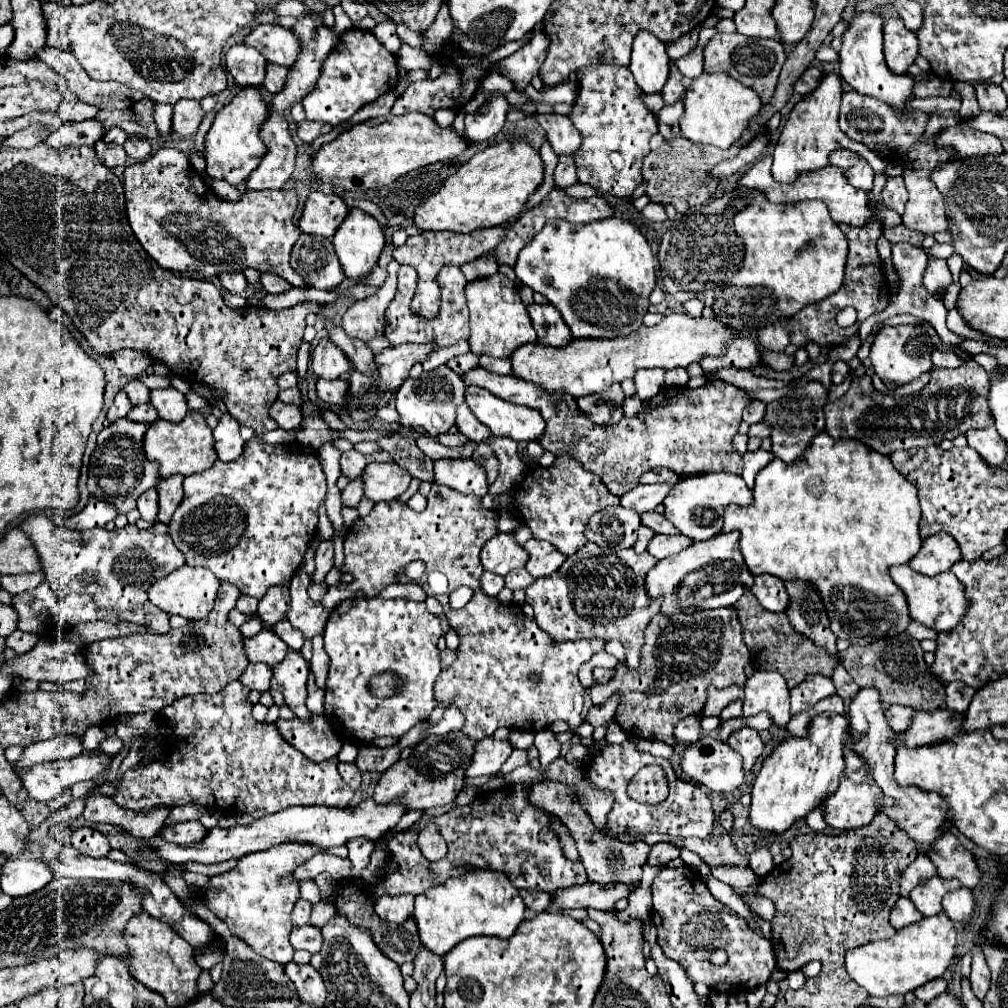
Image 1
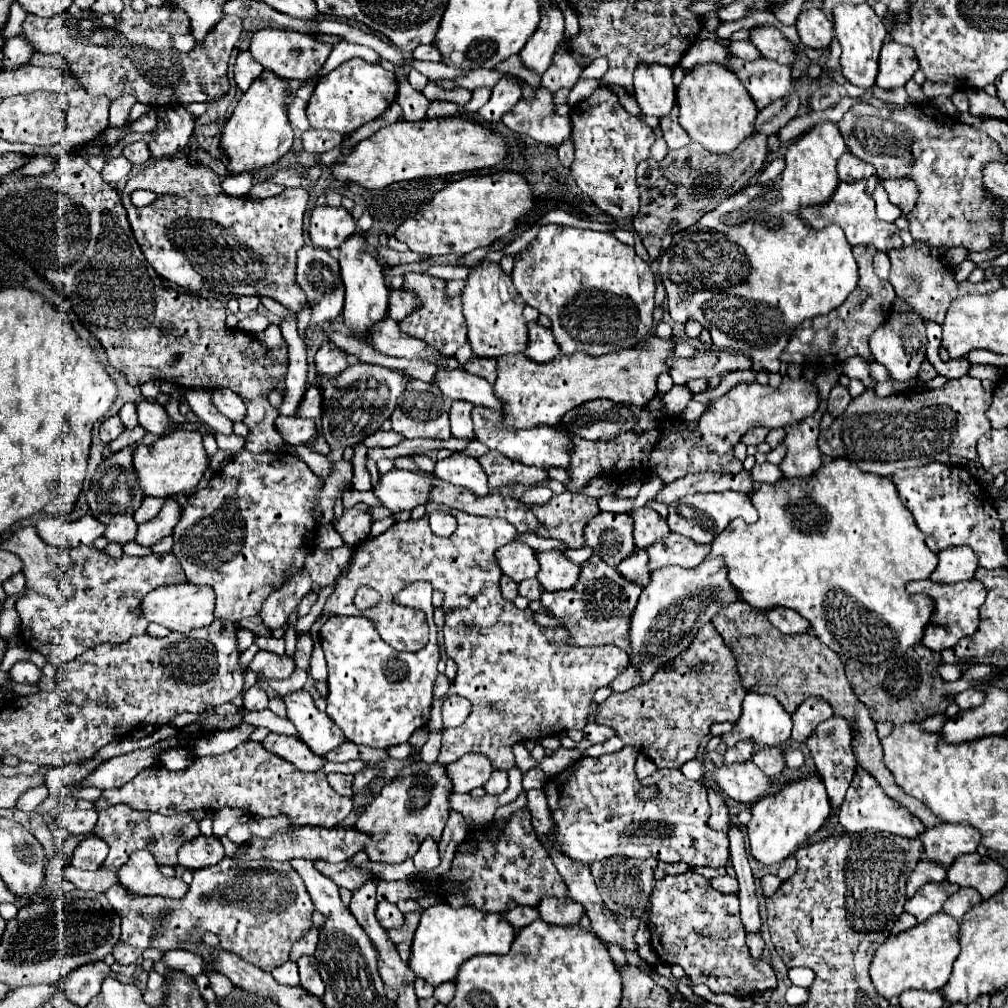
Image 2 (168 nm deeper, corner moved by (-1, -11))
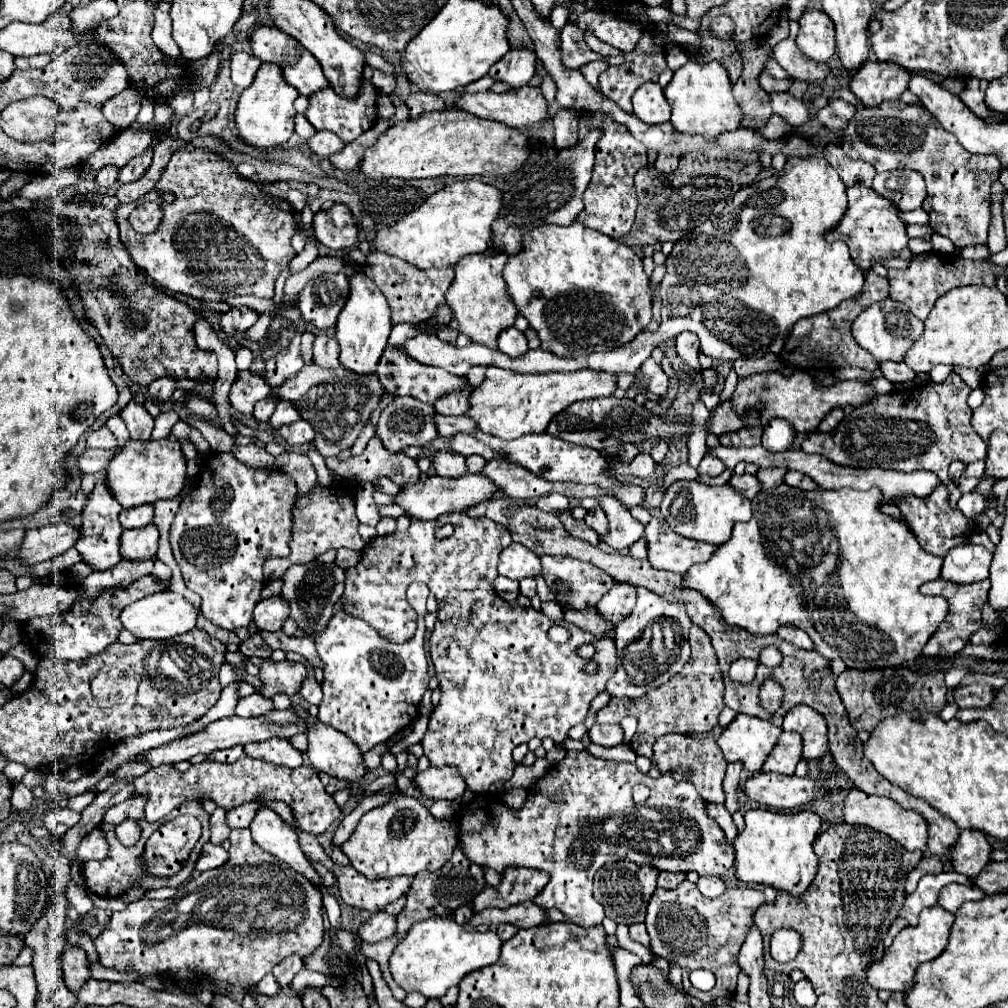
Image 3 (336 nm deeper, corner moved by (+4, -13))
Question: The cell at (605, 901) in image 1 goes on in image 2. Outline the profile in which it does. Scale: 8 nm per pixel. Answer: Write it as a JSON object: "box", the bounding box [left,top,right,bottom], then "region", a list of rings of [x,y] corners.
{"box":[536,896,586,926],"region":[[[564,896],[564,898],[542,898],[542,902],[538,902],[536,910],[540,910],[540,920],[544,920],[546,924],[554,924],[554,926],[570,926],[570,924],[578,924],[580,916],[586,914],[584,906],[574,902],[572,898]]]}

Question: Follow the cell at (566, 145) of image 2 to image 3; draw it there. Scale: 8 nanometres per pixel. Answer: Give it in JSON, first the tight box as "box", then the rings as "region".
{"box":[553,110,577,150],"region":[[[559,110],[553,116],[555,124],[555,150],[563,150],[569,146],[575,146],[577,136],[577,112],[573,110]]]}

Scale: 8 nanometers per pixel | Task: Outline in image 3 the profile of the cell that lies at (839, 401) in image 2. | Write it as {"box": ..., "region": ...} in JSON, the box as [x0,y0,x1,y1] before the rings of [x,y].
{"box":[819,408,843,432],"region":[[[833,408],[833,412],[829,412],[825,416],[825,420],[819,424],[819,432],[831,432],[843,418],[843,408]]]}

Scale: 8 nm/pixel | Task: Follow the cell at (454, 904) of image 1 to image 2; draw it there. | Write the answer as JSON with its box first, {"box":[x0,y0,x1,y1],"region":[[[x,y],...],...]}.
{"box":[408,904,514,986],"region":[[[434,904],[422,912],[418,930],[414,934],[408,968],[416,974],[416,978],[422,978],[432,986],[440,986],[444,982],[452,982],[458,968],[472,956],[506,954],[514,934],[514,928],[502,920],[500,914],[488,914],[474,906],[452,908],[450,904]]]}

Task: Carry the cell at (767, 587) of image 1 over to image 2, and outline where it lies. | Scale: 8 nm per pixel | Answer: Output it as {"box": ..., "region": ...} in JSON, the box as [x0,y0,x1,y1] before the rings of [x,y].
{"box":[766,608,810,634],"region":[[[776,608],[776,610],[768,610],[766,618],[782,632],[782,634],[804,634],[810,630],[810,624],[806,622],[806,618],[802,618],[800,614],[796,614],[794,610],[788,608]]]}

